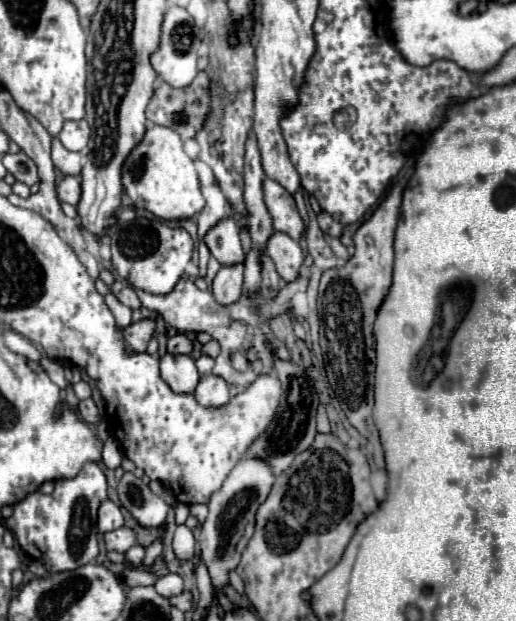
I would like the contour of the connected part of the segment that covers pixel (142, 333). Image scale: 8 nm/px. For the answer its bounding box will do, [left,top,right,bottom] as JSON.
[122,318,154,352]

